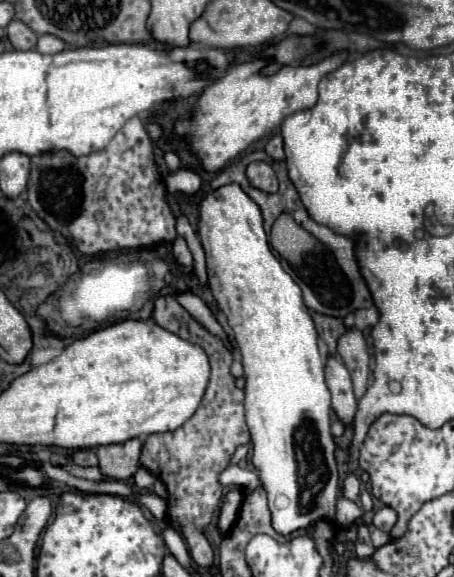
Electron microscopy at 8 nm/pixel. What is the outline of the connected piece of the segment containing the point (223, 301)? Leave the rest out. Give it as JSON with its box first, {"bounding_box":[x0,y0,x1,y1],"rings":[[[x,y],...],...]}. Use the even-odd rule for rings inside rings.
{"bounding_box":[198,183,338,535],"rings":[[[232,183],[220,187],[202,199],[198,233],[206,251],[210,291],[218,309],[228,317],[228,325],[232,327],[236,345],[242,353],[246,373],[246,423],[254,445],[252,465],[258,469],[260,481],[268,493],[272,525],[278,533],[286,535],[300,527],[308,527],[318,519],[334,521],[338,469],[334,461],[336,445],[330,435],[330,391],[324,381],[324,365],[316,345],[318,335],[308,307],[302,301],[302,291],[272,255],[260,209],[244,195],[244,191],[240,191],[240,185]]]}

